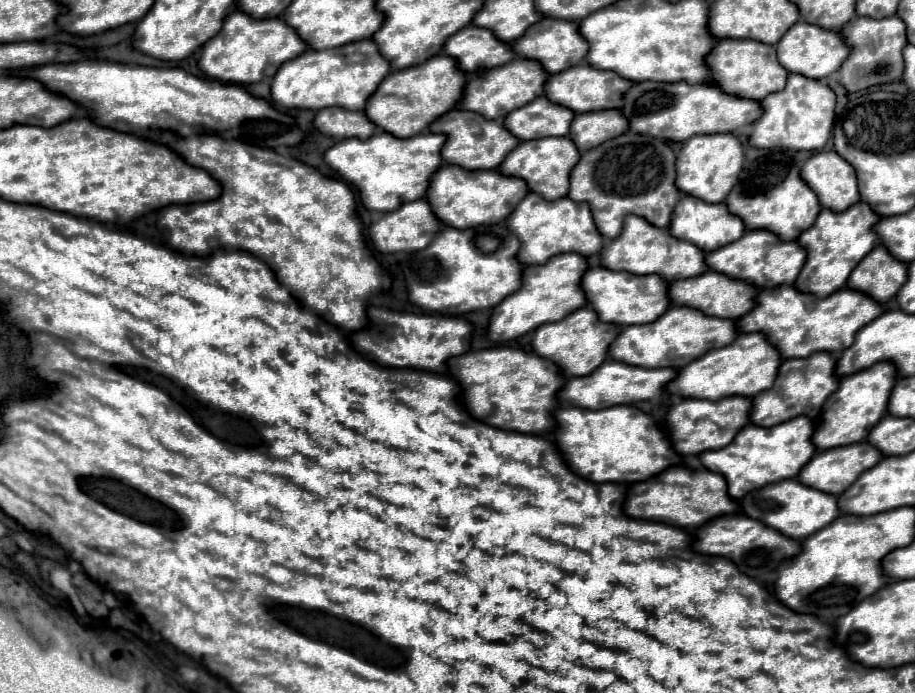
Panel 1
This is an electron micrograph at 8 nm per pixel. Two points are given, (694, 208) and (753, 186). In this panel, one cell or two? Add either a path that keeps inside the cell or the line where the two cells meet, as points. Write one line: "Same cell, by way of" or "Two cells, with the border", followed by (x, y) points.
Two cells, with the border (726, 203), (728, 209), (733, 214), (736, 214), (737, 216), (741, 217), (741, 220), (743, 220), (743, 222), (745, 223), (746, 230)

